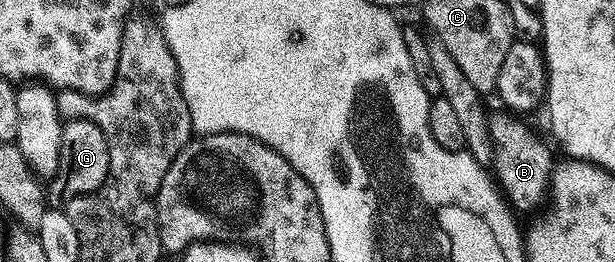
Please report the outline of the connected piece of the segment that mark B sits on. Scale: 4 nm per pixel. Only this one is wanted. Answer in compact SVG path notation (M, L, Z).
M505 111L502 112L497 114L496 117L494 114L490 118L491 142L495 148L493 162L495 173L493 171L493 175L506 204L516 214L518 214L517 212L531 213L540 207L542 201L544 204L550 190L550 179L553 175L551 153L535 134L527 134L525 130L518 129L509 119L510 114Z

